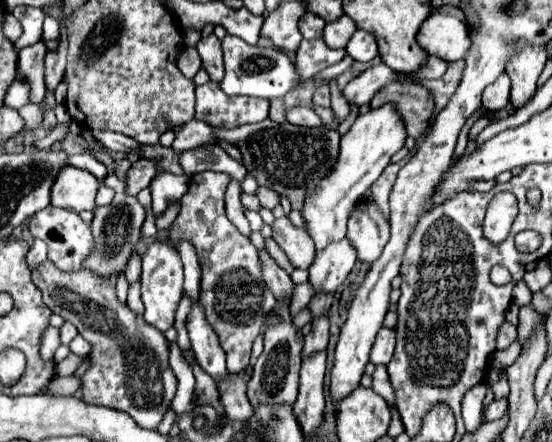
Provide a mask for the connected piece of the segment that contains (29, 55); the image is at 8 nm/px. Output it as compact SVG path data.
M43 40L23 48L19 54L19 72L25 72L25 76L29 76L31 96L33 96L31 102L41 102L45 98L45 84L43 84L45 54L47 54L47 48Z

